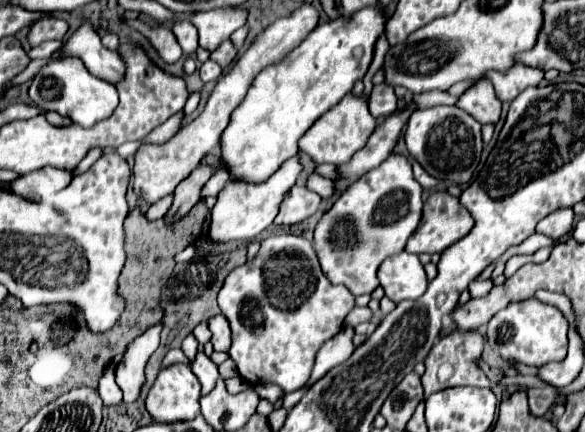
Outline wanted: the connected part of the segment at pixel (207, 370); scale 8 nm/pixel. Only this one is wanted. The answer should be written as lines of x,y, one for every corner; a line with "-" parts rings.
201,350
197,352
195,356
195,362
191,364
191,370
195,372
195,376
199,378
201,386
203,386
203,394
211,392
211,388
215,386
217,378
219,378
219,370
217,370
217,364
207,356
203,354

